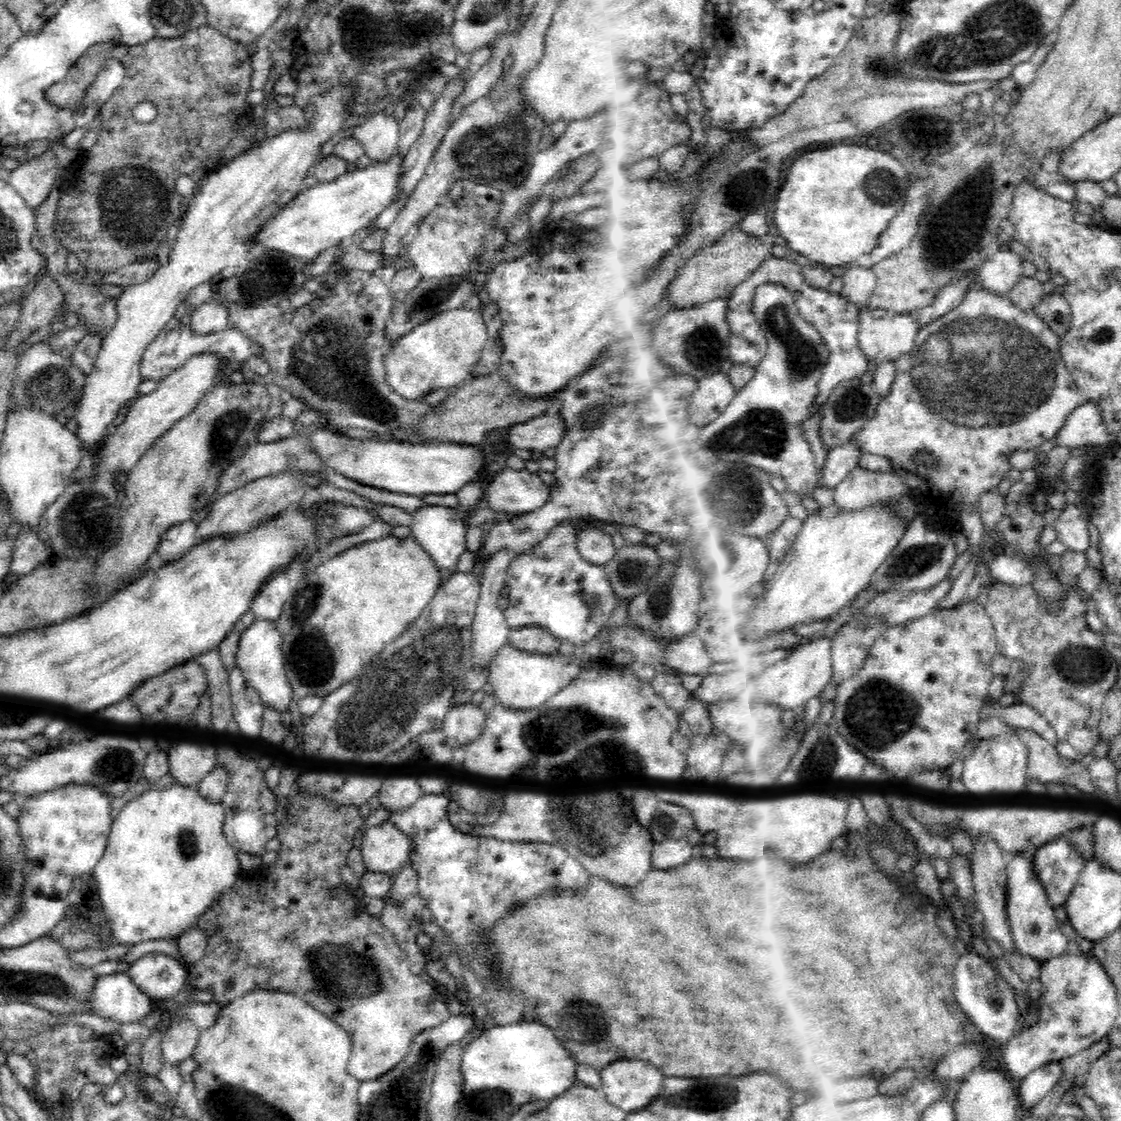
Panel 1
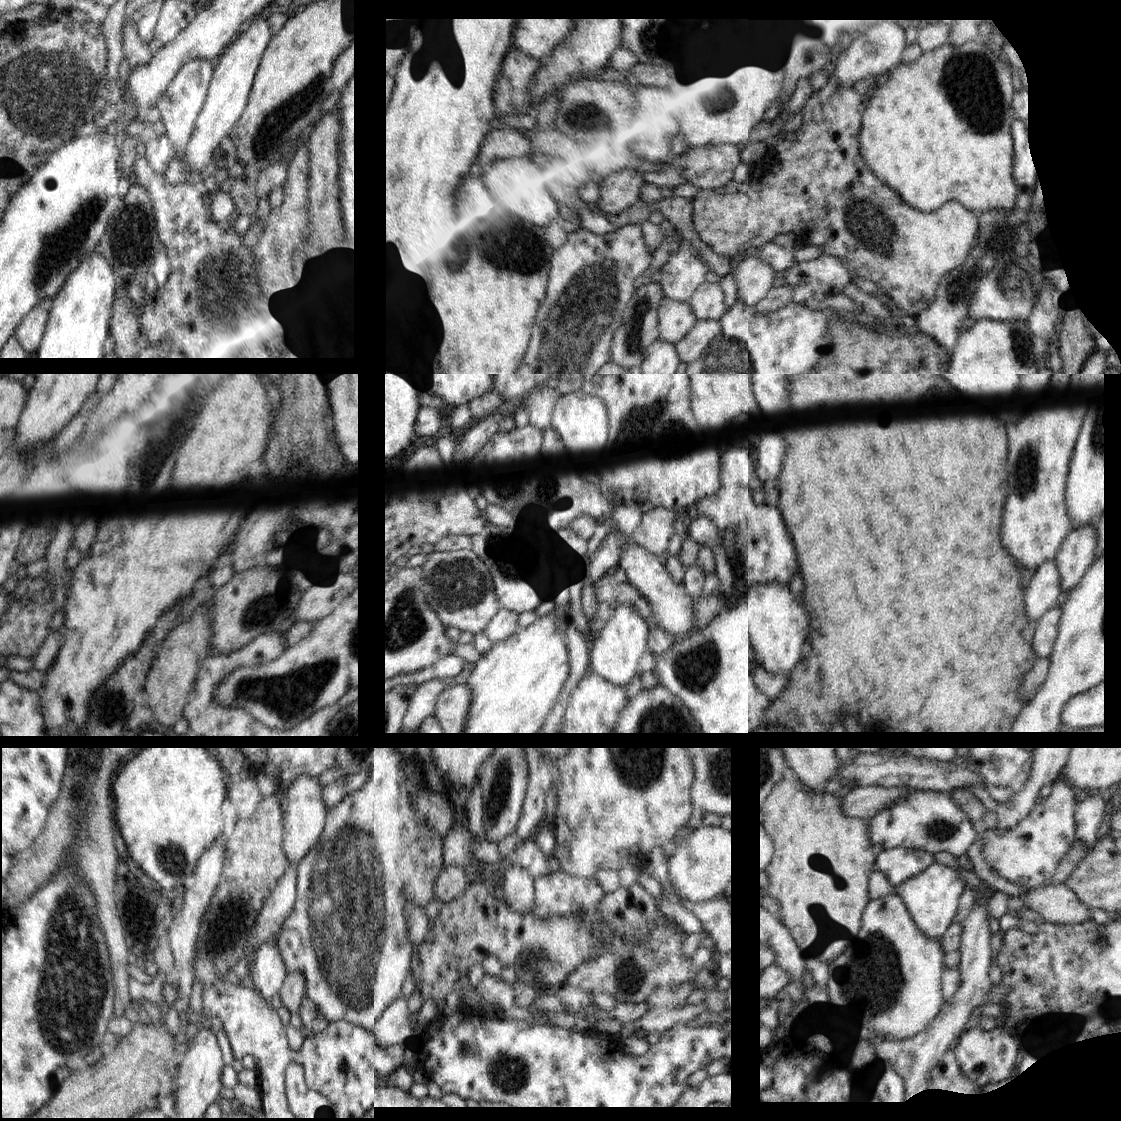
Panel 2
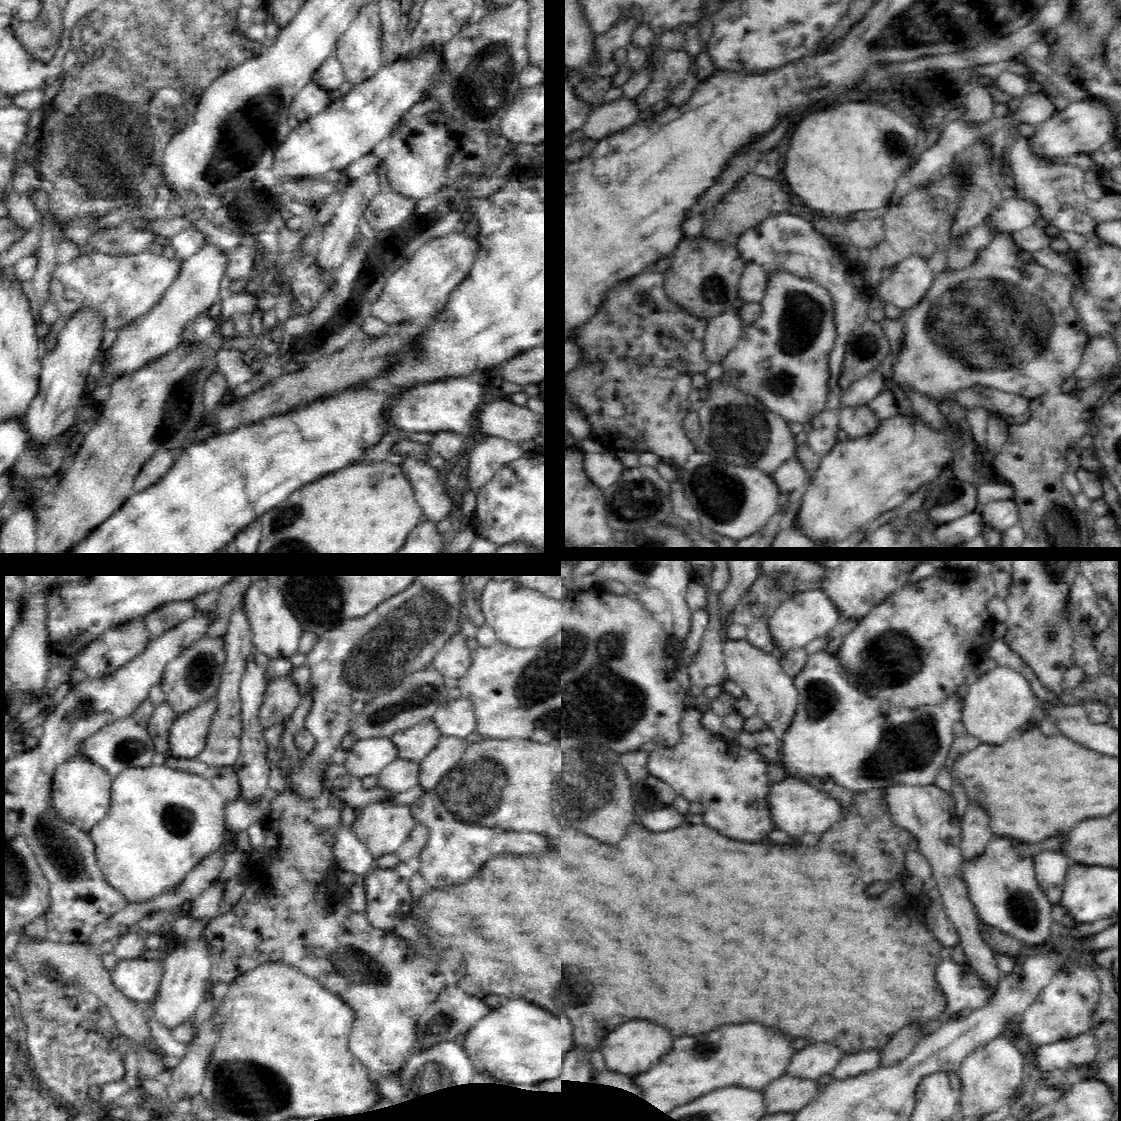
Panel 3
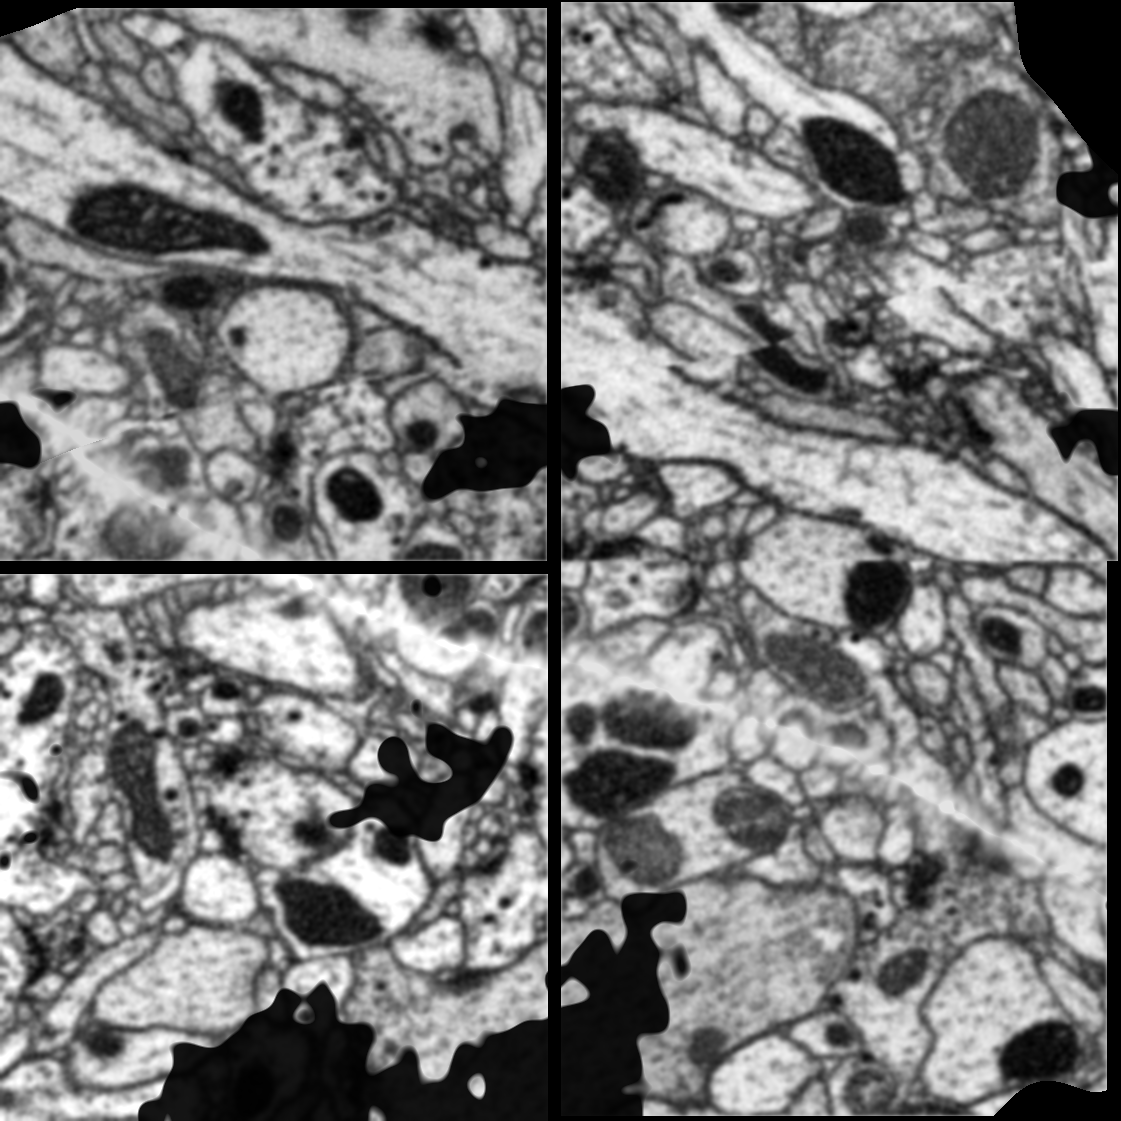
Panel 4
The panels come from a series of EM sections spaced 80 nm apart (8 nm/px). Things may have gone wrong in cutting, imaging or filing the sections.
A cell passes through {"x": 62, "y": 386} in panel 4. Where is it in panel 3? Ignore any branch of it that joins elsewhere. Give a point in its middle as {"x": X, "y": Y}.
{"x": 1083, "y": 127}

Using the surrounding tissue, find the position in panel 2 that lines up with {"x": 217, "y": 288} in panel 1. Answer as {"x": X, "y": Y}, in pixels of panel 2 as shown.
{"x": 135, "y": 168}

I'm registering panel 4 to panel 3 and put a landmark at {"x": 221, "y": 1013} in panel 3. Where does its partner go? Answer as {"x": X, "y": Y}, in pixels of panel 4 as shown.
{"x": 1054, "y": 974}

